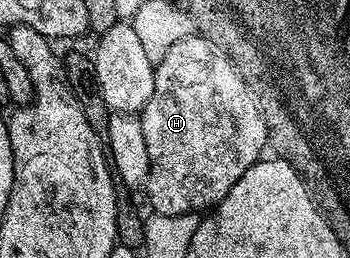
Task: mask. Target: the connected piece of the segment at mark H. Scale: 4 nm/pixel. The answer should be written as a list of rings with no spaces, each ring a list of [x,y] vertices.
[[[200,34],[174,41],[166,49],[166,57],[154,67],[154,93],[139,112],[142,137],[146,137],[146,153],[150,157],[148,170],[148,203],[157,215],[190,215],[217,207],[234,189],[238,177],[259,163],[270,141],[264,137],[264,125],[259,111],[247,93],[247,82],[230,57],[222,53]]]

